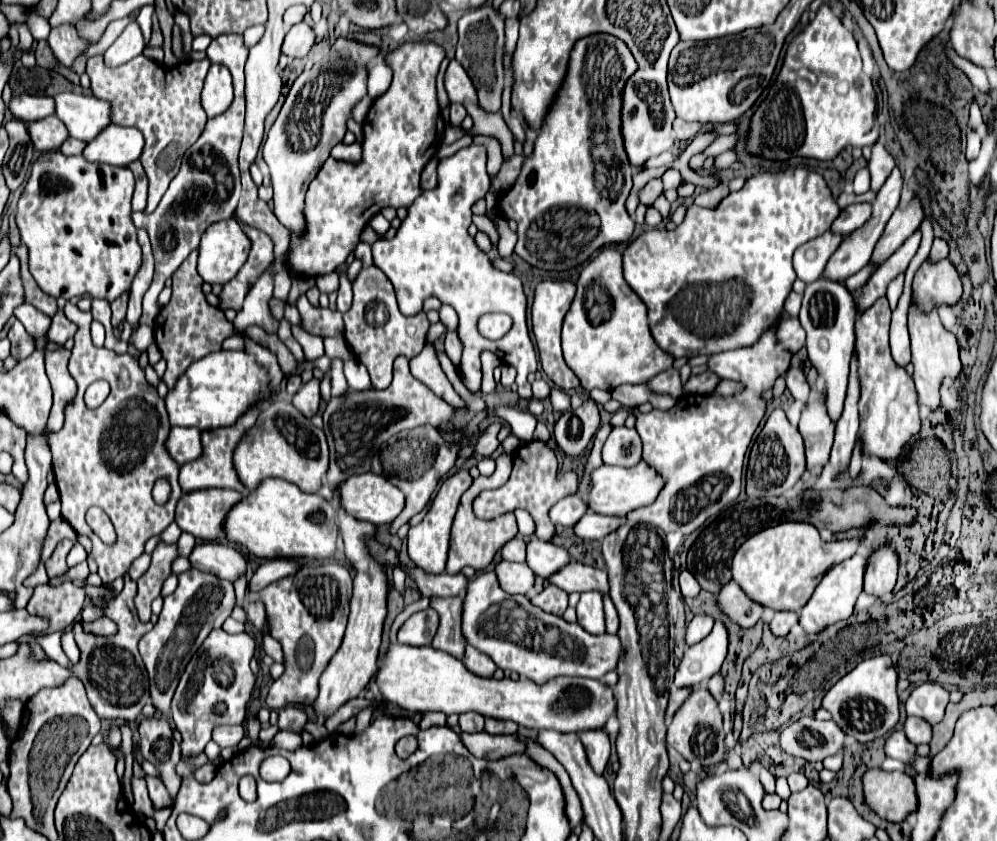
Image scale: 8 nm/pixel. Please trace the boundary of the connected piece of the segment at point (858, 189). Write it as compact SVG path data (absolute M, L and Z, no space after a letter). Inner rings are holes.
M862 169L856 173L856 179L854 179L854 193L860 195L860 193L866 193L870 189L870 173L868 169Z

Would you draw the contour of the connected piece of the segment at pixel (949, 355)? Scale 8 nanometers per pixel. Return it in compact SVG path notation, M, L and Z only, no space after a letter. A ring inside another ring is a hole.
M910 303L910 309L908 309L908 331L910 331L910 339L912 339L912 365L914 365L912 377L916 383L920 405L924 405L930 411L938 409L940 407L940 393L938 391L940 391L942 379L944 377L954 379L962 371L956 337L944 329L936 309L928 311L916 303Z

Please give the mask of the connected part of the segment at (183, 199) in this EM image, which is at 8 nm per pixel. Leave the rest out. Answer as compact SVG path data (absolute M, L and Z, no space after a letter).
M220 35L208 47L208 59L216 59L216 63L228 65L234 79L234 101L232 105L212 119L208 119L202 135L194 145L190 145L182 157L182 165L178 175L170 181L168 191L164 193L158 209L152 215L132 213L132 223L140 227L148 227L148 235L152 241L152 251L156 259L154 281L144 295L142 317L138 325L154 326L160 311L158 296L164 289L164 281L182 265L182 261L198 247L200 235L204 229L216 221L230 219L236 211L240 197L240 171L238 171L238 149L244 133L246 110L244 66L248 49L244 45L242 35Z

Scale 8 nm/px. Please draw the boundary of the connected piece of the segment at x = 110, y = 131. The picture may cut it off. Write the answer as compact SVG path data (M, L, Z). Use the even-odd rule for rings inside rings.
M108 125L96 135L96 139L86 143L82 157L88 161L126 167L140 157L142 147L144 139L134 127Z

